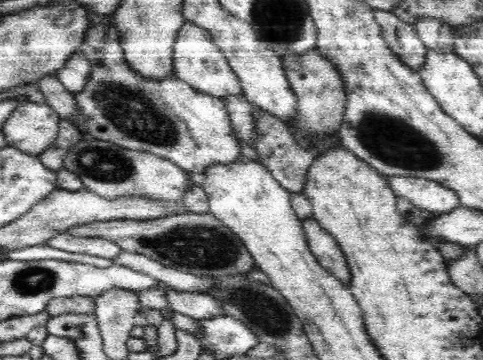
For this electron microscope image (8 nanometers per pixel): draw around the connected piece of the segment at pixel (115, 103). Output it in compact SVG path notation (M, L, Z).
M98 18L94 21L84 44L80 46L92 66L84 90L74 93L76 112L72 124L80 125L80 130L88 138L113 142L128 150L140 150L168 159L187 172L204 174L213 163L236 162L240 158L240 145L231 133L230 111L222 99L198 91L197 88L170 74L168 78L144 78L130 67L120 46L119 31L109 19Z

